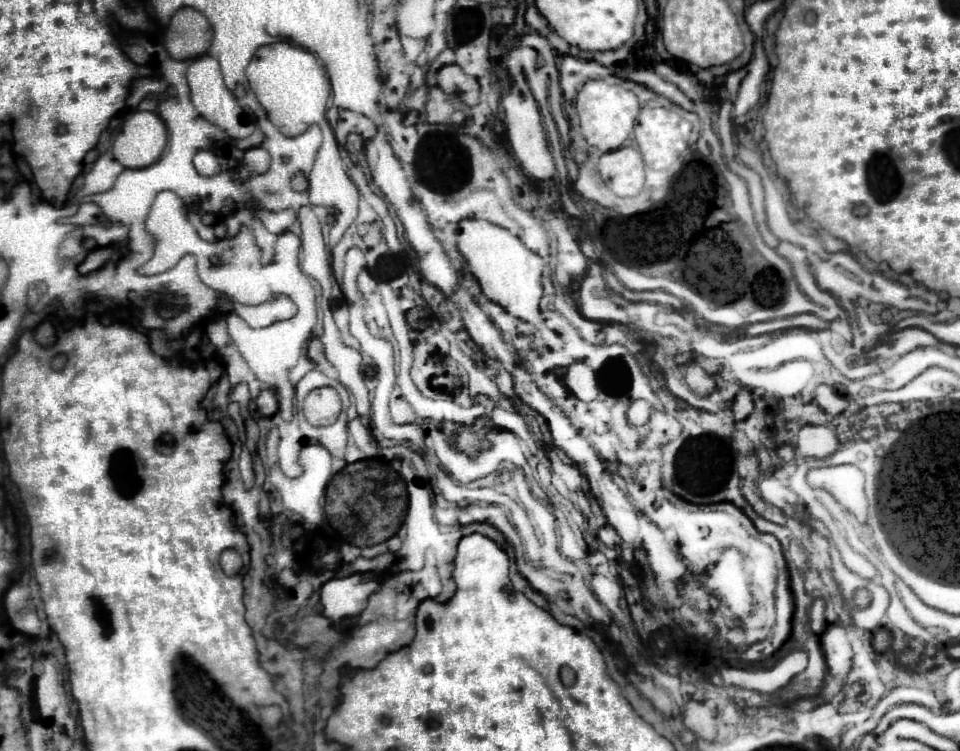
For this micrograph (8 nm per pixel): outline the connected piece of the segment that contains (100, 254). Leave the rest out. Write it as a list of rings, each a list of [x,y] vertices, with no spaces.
[[[101,248],[101,250],[89,252],[87,260],[79,266],[79,272],[81,272],[81,274],[87,274],[87,272],[93,272],[93,270],[101,268],[101,266],[109,260],[109,254],[111,254],[111,248]]]

